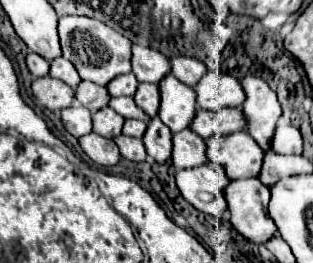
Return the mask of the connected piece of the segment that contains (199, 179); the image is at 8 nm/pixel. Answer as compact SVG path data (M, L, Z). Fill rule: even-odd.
M216 163L182 169L176 173L176 185L182 197L198 211L222 217L226 211L226 187L230 179Z

